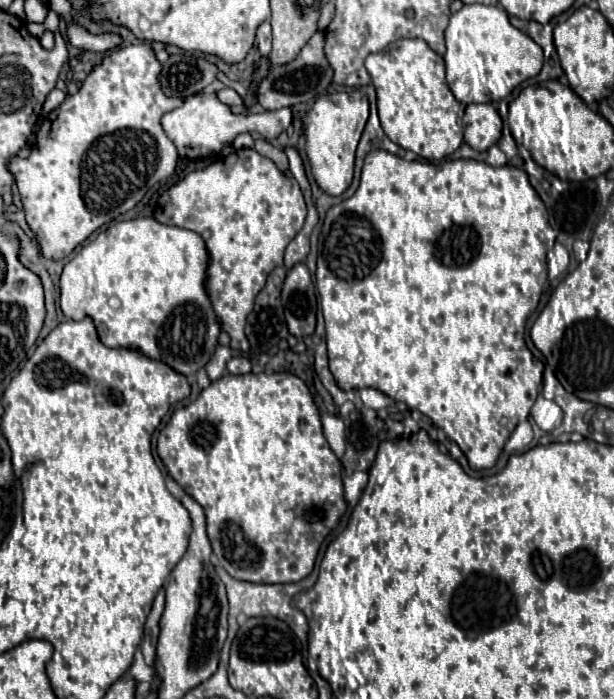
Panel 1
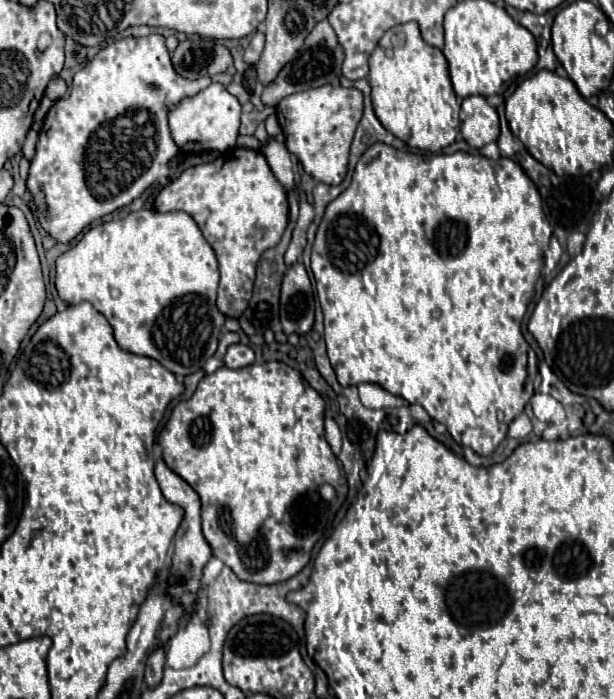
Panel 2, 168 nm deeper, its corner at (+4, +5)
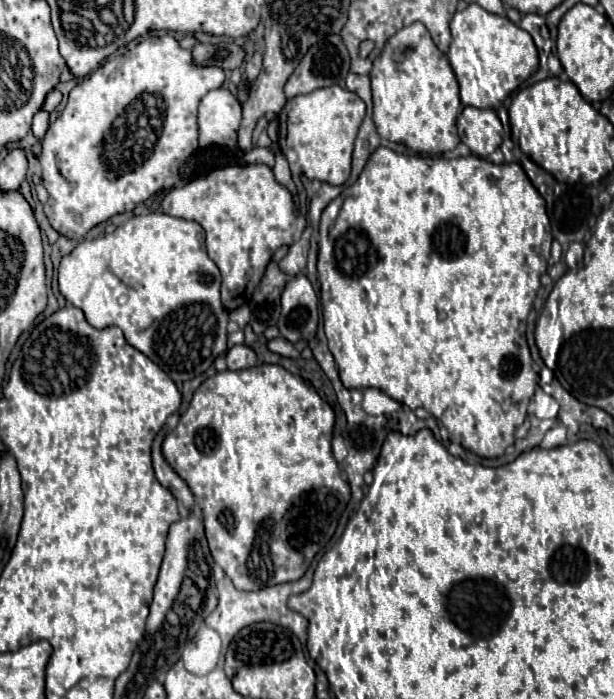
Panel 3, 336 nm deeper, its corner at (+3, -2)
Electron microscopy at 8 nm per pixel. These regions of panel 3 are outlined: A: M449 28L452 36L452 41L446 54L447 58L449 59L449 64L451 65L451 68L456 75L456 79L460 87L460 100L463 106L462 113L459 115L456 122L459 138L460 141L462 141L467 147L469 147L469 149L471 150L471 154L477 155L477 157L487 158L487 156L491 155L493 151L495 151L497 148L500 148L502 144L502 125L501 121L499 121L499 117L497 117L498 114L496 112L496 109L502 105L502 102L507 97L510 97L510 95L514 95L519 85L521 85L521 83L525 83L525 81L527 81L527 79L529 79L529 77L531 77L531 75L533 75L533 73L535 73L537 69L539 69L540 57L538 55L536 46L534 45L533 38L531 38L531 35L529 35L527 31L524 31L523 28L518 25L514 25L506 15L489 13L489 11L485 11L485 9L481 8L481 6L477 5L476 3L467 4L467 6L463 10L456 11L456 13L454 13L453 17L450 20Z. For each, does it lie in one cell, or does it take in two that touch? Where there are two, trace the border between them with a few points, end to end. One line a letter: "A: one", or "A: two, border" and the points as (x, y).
A: two, border (463, 107), (469, 105), (495, 110)

